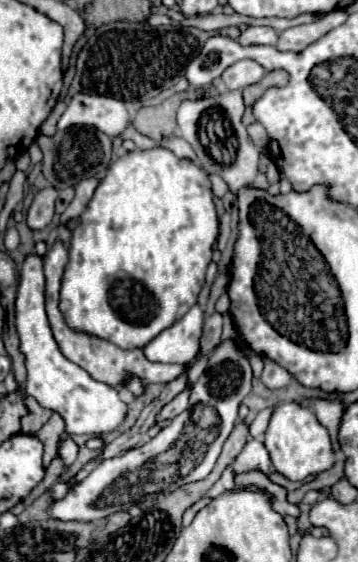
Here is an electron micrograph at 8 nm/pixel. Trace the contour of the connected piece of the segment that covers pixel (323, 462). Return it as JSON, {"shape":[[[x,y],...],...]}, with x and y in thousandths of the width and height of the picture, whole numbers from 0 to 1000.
{"shape":[[[791,715],[768,726],[740,769],[740,797],[751,801],[763,833],[807,854],[852,854],[858,847],[897,843],[936,826],[913,762],[891,754],[874,730],[830,715]]]}

